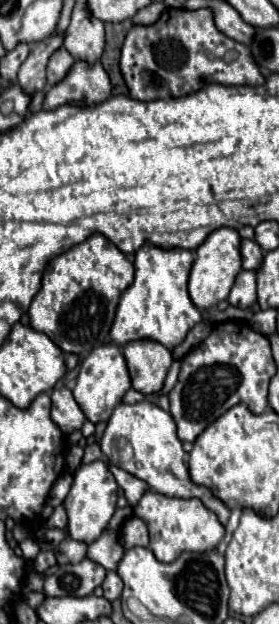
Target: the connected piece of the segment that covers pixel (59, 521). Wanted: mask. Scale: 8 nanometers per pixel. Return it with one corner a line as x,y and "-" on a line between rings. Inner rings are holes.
57,506
55,512
51,514
51,518
47,520
47,528
67,528
67,512
63,506

